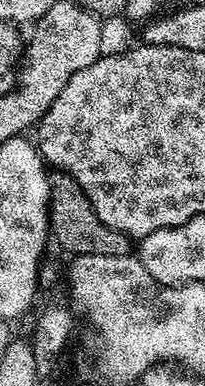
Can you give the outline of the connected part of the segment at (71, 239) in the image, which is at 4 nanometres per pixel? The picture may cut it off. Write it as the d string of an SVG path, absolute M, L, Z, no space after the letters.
M57 170L51 171L49 177L50 230L53 239L58 239L58 244L64 251L70 252L69 254L73 254L74 256L91 256L92 254L104 254L105 256L131 255L131 237L125 236L120 230L112 230L112 226L100 222L100 218L92 210L92 202L88 202L84 190L80 190L80 182L76 182L76 178L72 178L67 172L59 172Z

